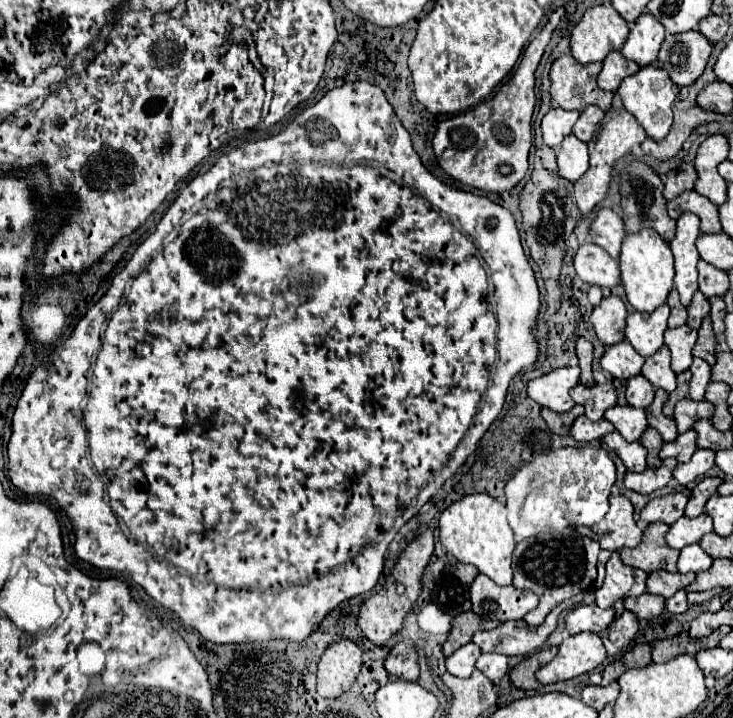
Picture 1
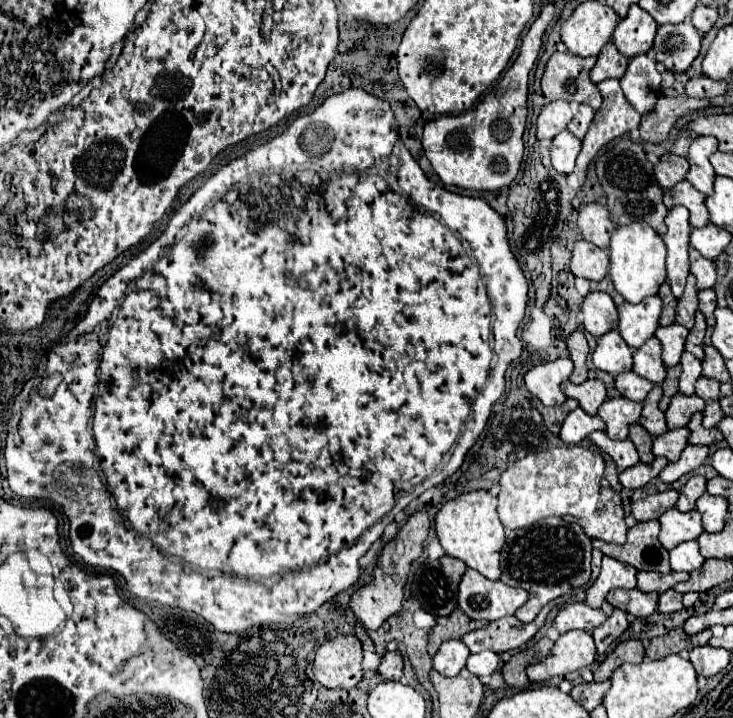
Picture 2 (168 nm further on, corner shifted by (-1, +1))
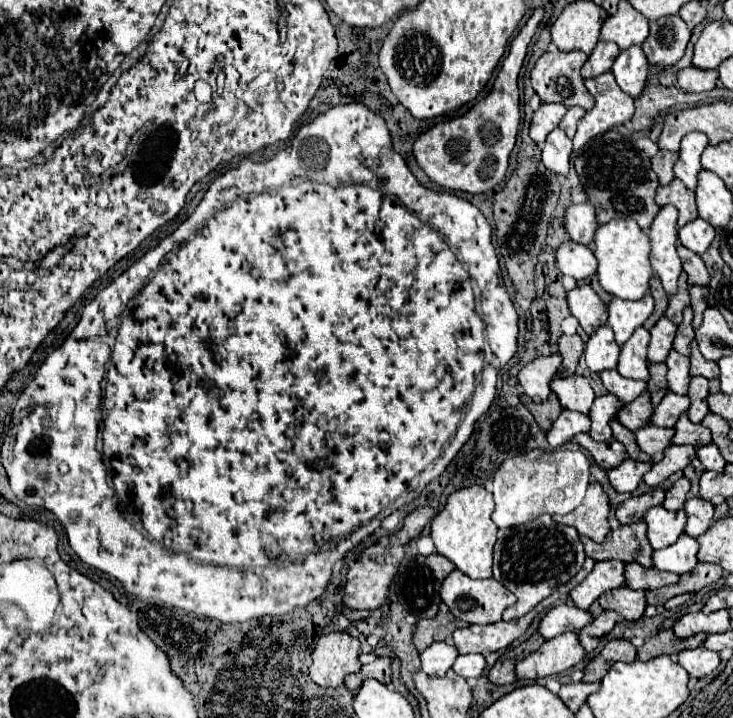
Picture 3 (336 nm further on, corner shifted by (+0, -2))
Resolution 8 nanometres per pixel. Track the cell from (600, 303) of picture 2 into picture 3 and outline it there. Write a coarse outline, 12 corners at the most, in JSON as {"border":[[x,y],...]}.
{"border":[[589,285],[567,303],[585,333],[607,325],[607,305]]}

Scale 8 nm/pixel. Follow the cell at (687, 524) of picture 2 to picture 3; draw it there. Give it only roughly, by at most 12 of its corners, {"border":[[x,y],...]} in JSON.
{"border":[[651,507],[643,517],[653,549],[675,543],[687,513]]}

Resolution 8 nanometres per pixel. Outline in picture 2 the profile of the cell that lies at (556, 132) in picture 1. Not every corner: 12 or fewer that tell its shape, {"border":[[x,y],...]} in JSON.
{"border":[[570,102],[542,106],[536,138],[550,142],[568,126]]}

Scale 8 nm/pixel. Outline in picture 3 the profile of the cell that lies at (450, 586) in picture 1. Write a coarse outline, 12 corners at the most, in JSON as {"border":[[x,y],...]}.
{"border":[[439,553],[407,557],[399,603],[417,619],[439,613],[439,587],[455,565]]}

